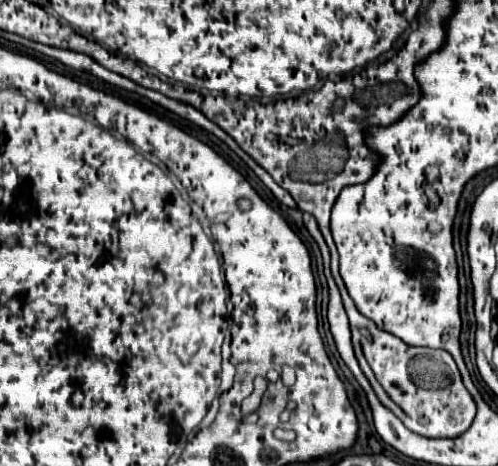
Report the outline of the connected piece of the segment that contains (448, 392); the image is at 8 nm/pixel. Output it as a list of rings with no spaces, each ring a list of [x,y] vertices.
[[[371,333],[369,339],[363,339],[363,353],[375,371],[375,377],[387,391],[387,395],[413,419],[429,419],[429,437],[459,437],[465,433],[475,417],[475,401],[471,393],[465,389],[459,369],[453,361],[453,357],[443,349],[429,349],[429,347],[409,347],[401,339],[393,337],[391,333]]]

